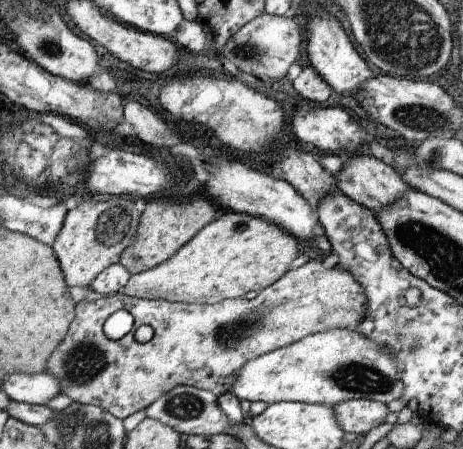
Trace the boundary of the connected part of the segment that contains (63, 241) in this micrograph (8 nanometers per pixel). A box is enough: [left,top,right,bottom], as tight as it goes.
[52,197,142,288]

